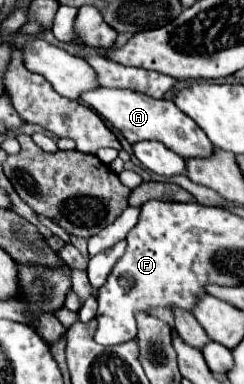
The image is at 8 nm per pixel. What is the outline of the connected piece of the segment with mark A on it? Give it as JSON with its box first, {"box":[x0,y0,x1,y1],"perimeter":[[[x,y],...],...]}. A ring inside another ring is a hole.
{"box":[82,89,214,159],"perimeter":[[[96,89],[88,91],[82,95],[82,101],[98,111],[104,119],[108,119],[124,137],[128,143],[138,143],[138,141],[160,141],[164,143],[170,151],[180,155],[182,159],[194,159],[194,157],[210,157],[214,155],[214,145],[210,143],[208,135],[190,119],[186,117],[174,101],[168,99],[154,99],[146,93],[138,91],[122,91],[122,89]]]}

